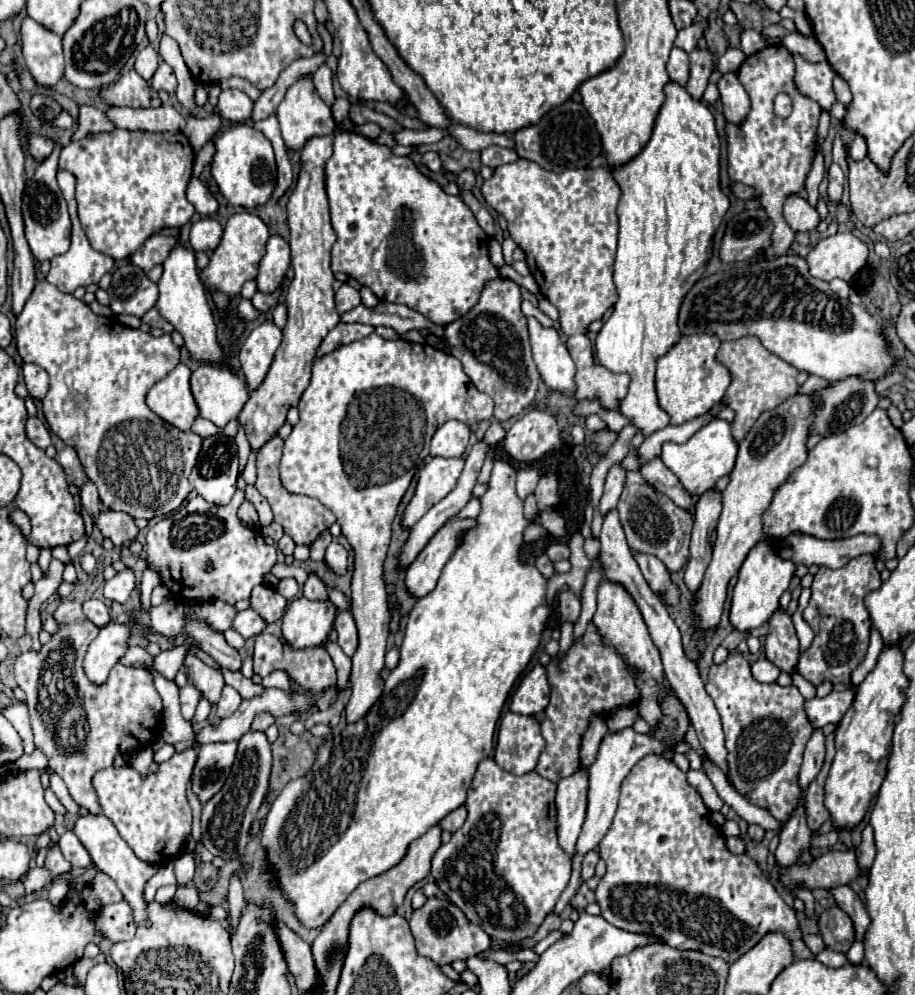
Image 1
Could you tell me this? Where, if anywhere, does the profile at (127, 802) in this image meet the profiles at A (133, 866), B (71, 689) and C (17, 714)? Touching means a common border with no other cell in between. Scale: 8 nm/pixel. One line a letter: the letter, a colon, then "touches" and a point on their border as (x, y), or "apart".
A: touches (128, 844)
B: touches (96, 791)
C: apart

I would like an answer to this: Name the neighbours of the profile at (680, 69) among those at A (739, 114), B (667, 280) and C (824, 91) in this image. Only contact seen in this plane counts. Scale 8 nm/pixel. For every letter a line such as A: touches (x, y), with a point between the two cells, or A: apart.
A: apart
B: touches (677, 83)
C: apart

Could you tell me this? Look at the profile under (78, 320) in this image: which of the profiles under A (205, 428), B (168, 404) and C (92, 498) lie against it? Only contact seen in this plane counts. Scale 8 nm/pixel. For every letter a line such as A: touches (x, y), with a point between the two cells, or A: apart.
A: touches (197, 434)
B: touches (154, 411)
C: touches (97, 492)

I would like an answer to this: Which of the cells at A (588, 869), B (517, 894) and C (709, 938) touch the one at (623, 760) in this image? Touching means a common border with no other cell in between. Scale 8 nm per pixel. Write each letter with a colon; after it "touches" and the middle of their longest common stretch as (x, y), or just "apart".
A: touches (581, 862)
B: touches (566, 885)
C: touches (619, 795)

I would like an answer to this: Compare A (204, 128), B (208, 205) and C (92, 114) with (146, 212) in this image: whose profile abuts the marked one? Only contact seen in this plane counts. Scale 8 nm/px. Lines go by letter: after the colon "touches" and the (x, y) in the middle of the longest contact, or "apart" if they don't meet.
A: touches (188, 141)
B: touches (188, 199)
C: touches (104, 132)

